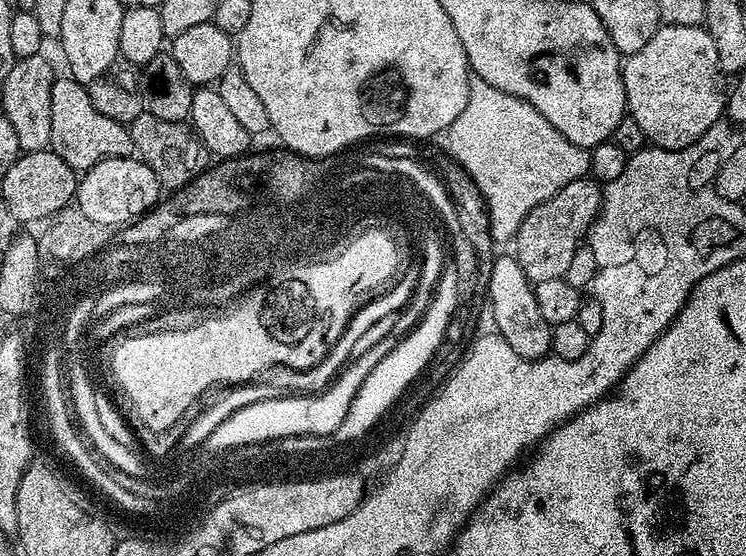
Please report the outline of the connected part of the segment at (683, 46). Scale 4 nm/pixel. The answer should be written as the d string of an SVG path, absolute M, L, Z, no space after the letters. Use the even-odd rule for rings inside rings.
M664 24L638 54L623 61L622 71L627 115L638 122L649 145L671 152L685 148L725 115L726 74L720 69L714 38L703 26Z

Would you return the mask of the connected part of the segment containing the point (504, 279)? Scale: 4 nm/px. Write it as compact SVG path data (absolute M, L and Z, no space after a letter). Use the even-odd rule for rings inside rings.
M497 255L494 262L494 270L490 270L490 282L486 286L486 300L492 304L492 320L496 323L495 331L505 340L510 342L510 350L514 354L522 354L527 360L541 360L543 356L549 355L552 351L552 325L544 321L542 310L536 301L536 293L530 281L524 277L520 263L516 261L515 255Z

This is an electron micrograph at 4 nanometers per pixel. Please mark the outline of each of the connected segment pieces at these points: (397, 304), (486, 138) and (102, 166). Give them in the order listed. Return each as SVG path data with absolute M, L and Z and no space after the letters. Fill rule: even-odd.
M408 270L403 275L400 281L396 281L386 292L375 295L372 299L365 301L355 312L355 314L349 319L349 330L343 335L341 342L337 344L337 347L333 349L333 354L324 361L324 364L313 371L305 371L299 368L286 368L281 364L275 364L272 367L268 367L267 370L260 373L258 382L267 388L272 388L274 397L291 397L292 395L305 395L315 394L319 391L323 391L334 380L339 373L340 368L344 367L350 360L352 349L357 343L357 339L385 316L393 317L397 315L396 312L402 309L410 300L416 286L419 287L420 272L412 272Z
M473 78L466 110L454 118L446 133L447 151L471 174L488 208L492 239L508 243L526 214L546 202L562 186L583 180L590 172L590 152L574 146L530 102L506 94L490 82Z
M123 156L122 158L106 158L83 173L76 186L74 204L82 214L86 214L86 218L90 218L90 222L98 222L102 226L115 230L122 224L131 224L132 221L149 212L151 208L155 208L161 196L162 189L158 178L154 178L154 170L150 170L150 166L146 166L139 158Z

